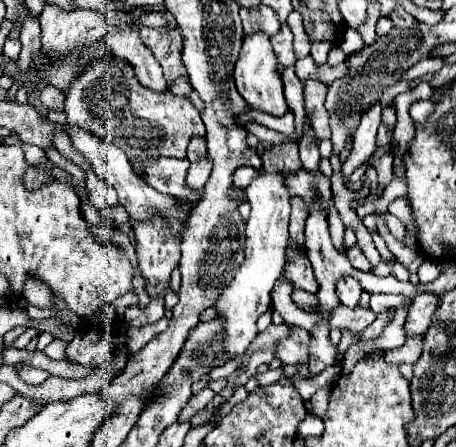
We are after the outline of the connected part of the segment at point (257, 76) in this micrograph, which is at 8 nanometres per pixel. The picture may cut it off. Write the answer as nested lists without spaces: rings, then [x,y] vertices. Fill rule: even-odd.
[[[258,32],[258,34],[244,38],[238,62],[234,66],[234,80],[236,80],[236,88],[238,88],[240,96],[248,102],[248,106],[262,110],[266,114],[272,114],[272,116],[284,116],[288,112],[288,104],[284,98],[284,88],[282,88],[282,80],[280,80],[280,72],[278,72],[276,54],[272,54],[270,38],[266,34]]]

